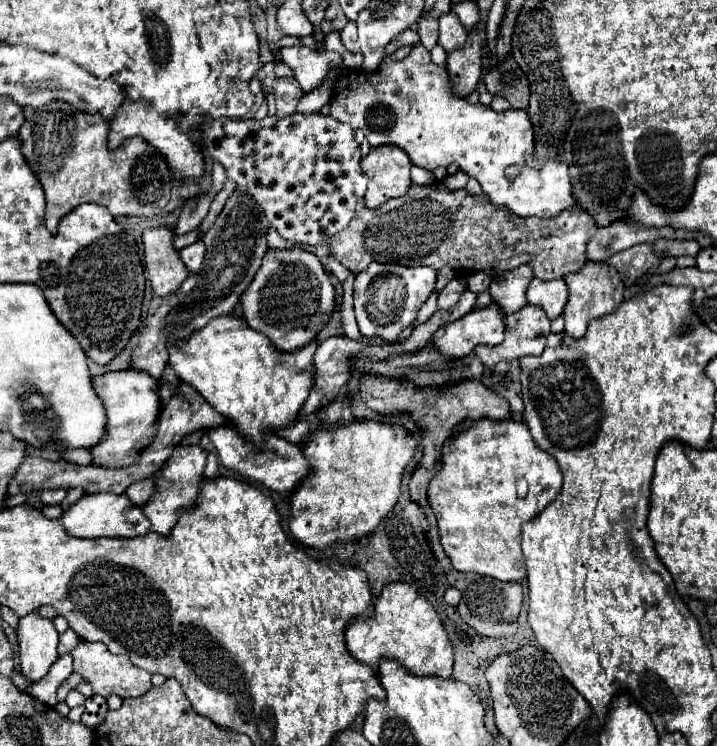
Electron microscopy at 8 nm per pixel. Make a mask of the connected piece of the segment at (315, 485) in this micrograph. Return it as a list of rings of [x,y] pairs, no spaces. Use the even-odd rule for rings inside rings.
[[[354,421],[348,427],[338,427],[334,431],[316,429],[306,445],[302,445],[306,459],[312,465],[312,475],[302,481],[302,485],[290,495],[292,501],[292,535],[314,549],[326,549],[336,541],[358,541],[374,533],[380,521],[394,509],[400,501],[400,483],[404,469],[412,463],[416,453],[416,441],[398,425],[386,425],[380,421]]]

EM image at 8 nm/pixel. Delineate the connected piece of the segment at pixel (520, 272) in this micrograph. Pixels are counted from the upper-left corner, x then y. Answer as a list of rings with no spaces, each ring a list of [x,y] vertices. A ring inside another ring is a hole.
[[[522,265],[522,267],[516,267],[512,271],[502,273],[500,277],[496,277],[492,281],[490,295],[498,305],[502,305],[506,315],[520,311],[528,303],[526,289],[528,289],[532,277],[534,277],[534,273],[530,271],[530,267]]]

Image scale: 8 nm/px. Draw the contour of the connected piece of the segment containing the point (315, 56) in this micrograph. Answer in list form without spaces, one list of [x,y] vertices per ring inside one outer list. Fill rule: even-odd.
[[[298,43],[292,47],[286,47],[280,51],[286,65],[290,65],[296,73],[296,81],[304,91],[318,89],[326,77],[328,71],[338,71],[338,81],[334,83],[332,99],[330,99],[330,115],[338,121],[348,123],[354,131],[362,129],[370,147],[382,147],[382,145],[396,145],[408,153],[414,165],[434,171],[436,167],[448,167],[450,163],[456,163],[464,173],[478,179],[482,185],[482,191],[490,197],[492,205],[496,207],[508,207],[512,213],[520,217],[554,217],[558,211],[564,211],[564,207],[574,207],[574,197],[570,195],[570,177],[566,163],[558,163],[558,159],[546,161],[542,169],[532,169],[526,165],[526,155],[534,151],[534,139],[532,139],[532,127],[526,111],[522,109],[510,109],[504,113],[496,113],[486,105],[472,105],[466,99],[458,99],[456,95],[450,95],[450,81],[444,67],[438,67],[430,59],[430,51],[426,51],[420,43],[412,49],[408,57],[402,61],[392,61],[382,69],[376,71],[364,71],[364,69],[346,69],[342,65],[342,55],[336,51],[322,51],[316,53],[308,49],[306,45]]]

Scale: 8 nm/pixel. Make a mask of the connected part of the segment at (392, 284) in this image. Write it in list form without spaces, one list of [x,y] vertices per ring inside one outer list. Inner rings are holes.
[[[372,263],[366,271],[354,279],[354,307],[360,333],[364,337],[380,337],[388,343],[396,343],[400,333],[416,323],[420,307],[434,291],[436,271],[430,267],[402,267],[402,265],[378,265]]]

